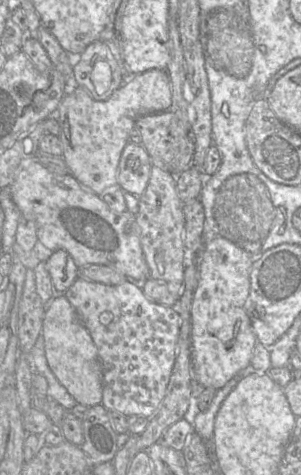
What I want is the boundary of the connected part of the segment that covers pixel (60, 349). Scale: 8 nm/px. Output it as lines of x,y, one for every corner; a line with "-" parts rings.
56,293
45,306
42,333
49,368
78,404
86,407
101,404
103,369
91,335
64,293

